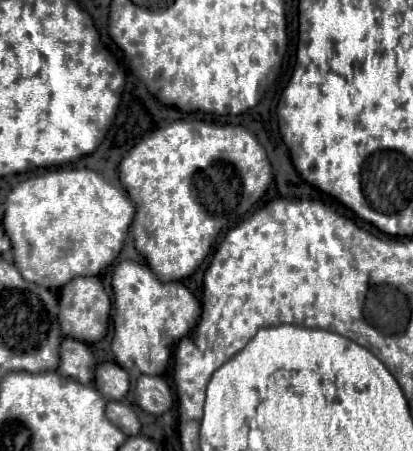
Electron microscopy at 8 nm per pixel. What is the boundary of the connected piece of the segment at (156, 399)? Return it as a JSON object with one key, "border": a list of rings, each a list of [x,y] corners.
{"border":[[[140,376],[136,382],[136,402],[144,412],[162,414],[172,406],[172,392],[160,376]]]}

